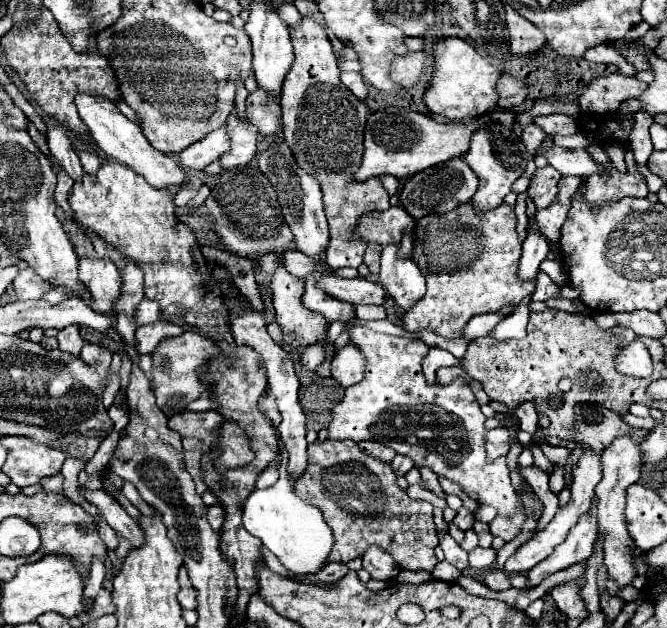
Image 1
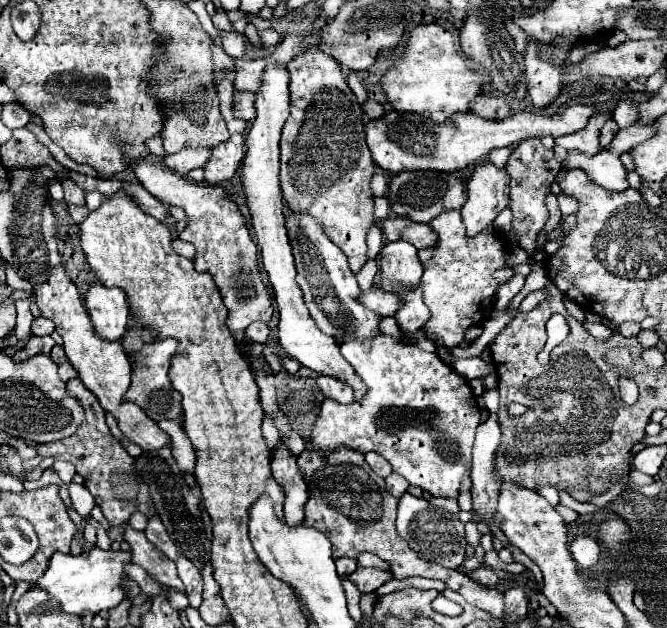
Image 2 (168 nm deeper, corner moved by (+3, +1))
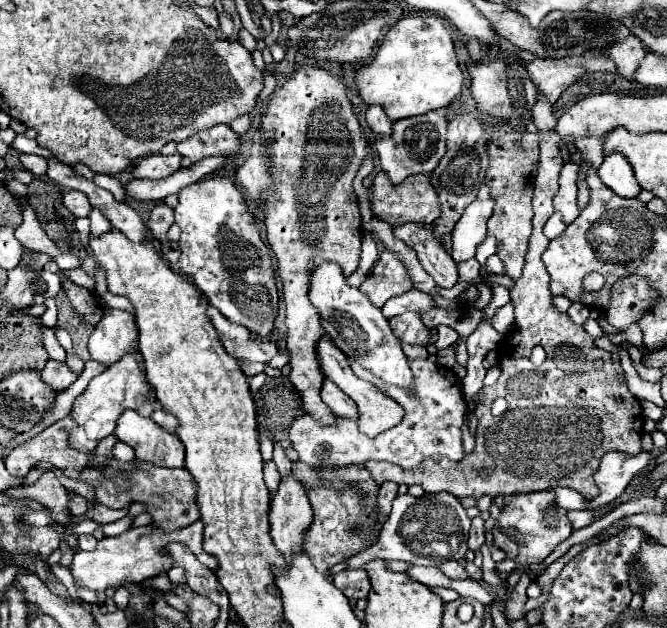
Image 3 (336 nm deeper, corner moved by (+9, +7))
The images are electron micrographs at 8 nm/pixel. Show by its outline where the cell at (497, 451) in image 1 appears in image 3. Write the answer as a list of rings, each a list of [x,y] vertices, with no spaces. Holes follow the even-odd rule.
[[[477,516],[473,518],[473,526],[471,526],[471,534],[469,534],[469,548],[473,552],[479,552],[481,546],[485,542],[485,530],[483,530],[483,518]]]

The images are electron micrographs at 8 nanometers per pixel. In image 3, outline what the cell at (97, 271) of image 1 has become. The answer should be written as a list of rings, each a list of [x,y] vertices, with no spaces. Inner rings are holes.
[[[109,308],[89,338],[89,352],[95,362],[111,366],[119,356],[135,352],[135,342],[137,326],[133,314]]]

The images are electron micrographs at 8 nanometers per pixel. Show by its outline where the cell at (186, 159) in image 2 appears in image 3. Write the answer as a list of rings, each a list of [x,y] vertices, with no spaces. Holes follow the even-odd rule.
[[[151,154],[139,160],[133,168],[133,178],[163,178],[173,174],[175,170],[181,168],[181,156],[161,156],[161,154]]]

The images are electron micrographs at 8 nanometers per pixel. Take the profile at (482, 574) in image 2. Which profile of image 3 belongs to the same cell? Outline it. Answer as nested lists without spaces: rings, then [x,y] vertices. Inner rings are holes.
[[[443,562],[443,566],[439,566],[439,570],[453,580],[465,580],[467,578],[467,572],[459,562]]]

